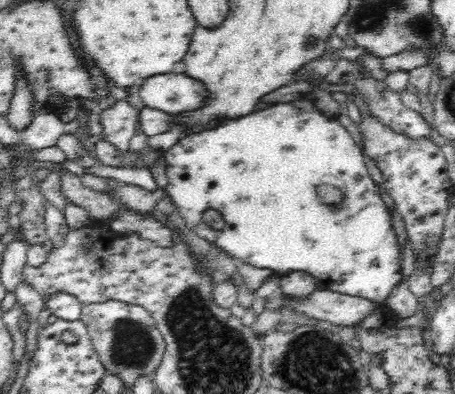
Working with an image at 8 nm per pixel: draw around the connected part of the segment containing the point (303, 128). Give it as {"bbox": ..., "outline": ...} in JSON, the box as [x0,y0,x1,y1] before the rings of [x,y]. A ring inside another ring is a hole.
{"bbox":[164,90,407,304],"outline":[[[298,90],[298,94],[294,94],[294,98],[290,98],[290,102],[272,103],[272,106],[264,108],[258,114],[230,118],[212,130],[190,132],[190,134],[182,136],[172,148],[166,150],[164,156],[164,168],[168,178],[166,189],[170,193],[173,203],[177,206],[184,227],[202,240],[218,246],[220,250],[232,258],[240,258],[246,264],[258,268],[271,268],[280,275],[290,271],[306,270],[319,279],[322,289],[332,289],[382,304],[386,304],[388,298],[407,282],[404,268],[402,268],[402,264],[404,264],[403,244],[400,243],[400,237],[393,226],[390,208],[382,200],[376,180],[368,173],[360,147],[356,145],[352,136],[344,129],[337,117],[326,114],[326,111],[318,106],[318,97],[315,96],[314,92],[306,93],[306,90]],[[208,209],[222,212],[224,219],[226,219],[226,226],[223,229],[217,231],[207,225],[205,212]]]}

